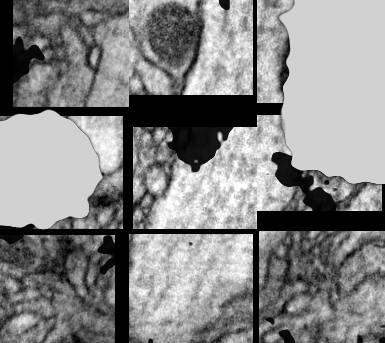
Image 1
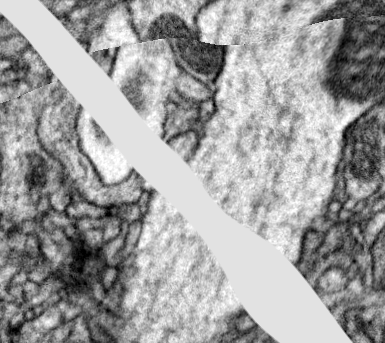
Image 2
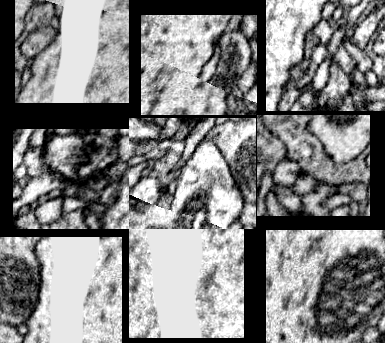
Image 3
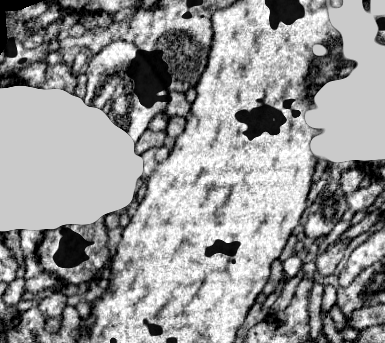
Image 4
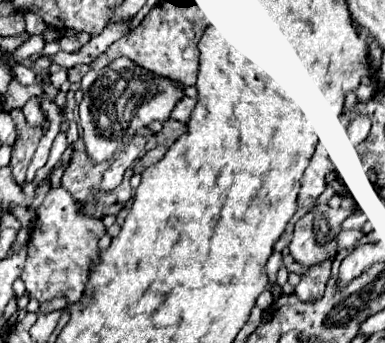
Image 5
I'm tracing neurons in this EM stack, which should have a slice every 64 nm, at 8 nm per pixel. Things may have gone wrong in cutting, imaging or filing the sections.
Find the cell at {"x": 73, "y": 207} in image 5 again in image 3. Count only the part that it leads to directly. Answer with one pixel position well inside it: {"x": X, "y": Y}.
{"x": 84, "y": 156}

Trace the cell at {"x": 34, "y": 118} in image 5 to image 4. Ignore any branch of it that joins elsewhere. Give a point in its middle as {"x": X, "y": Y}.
{"x": 33, "y": 76}

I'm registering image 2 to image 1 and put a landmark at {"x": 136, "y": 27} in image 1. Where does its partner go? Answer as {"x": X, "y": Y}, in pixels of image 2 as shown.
{"x": 141, "y": 34}

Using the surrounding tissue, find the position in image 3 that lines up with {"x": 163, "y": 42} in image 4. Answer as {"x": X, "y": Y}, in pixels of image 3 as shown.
{"x": 247, "y": 153}

